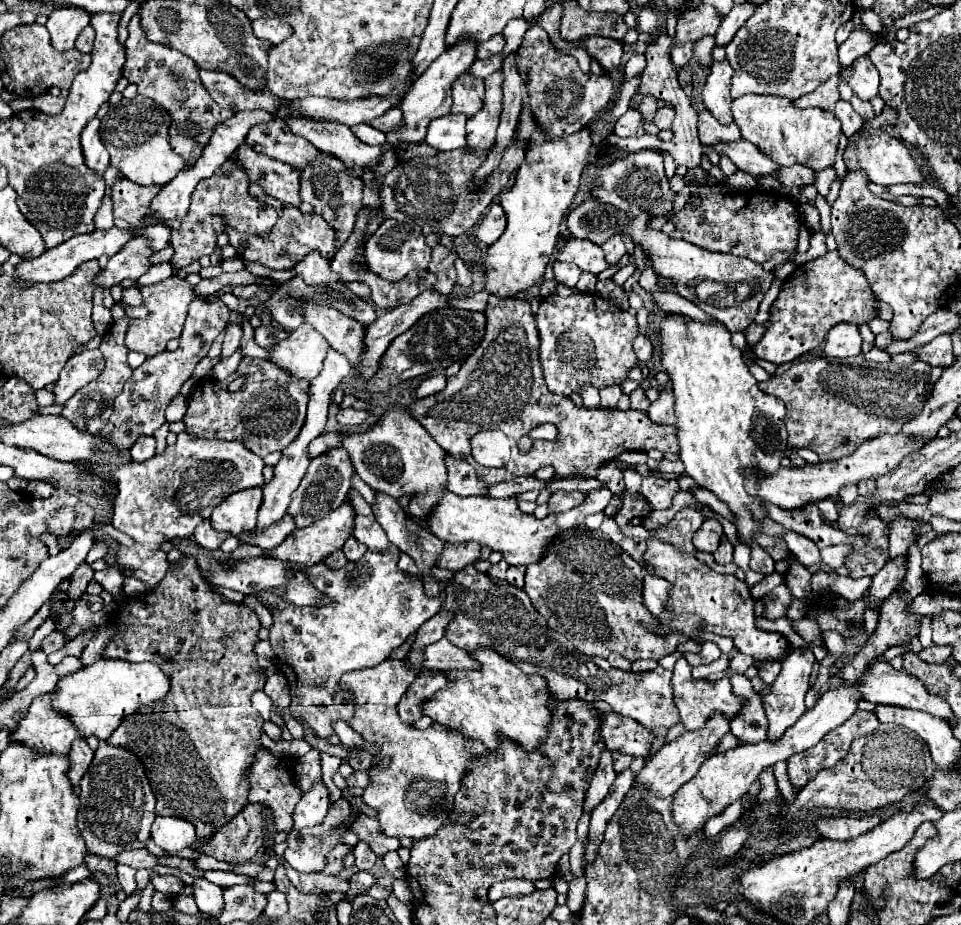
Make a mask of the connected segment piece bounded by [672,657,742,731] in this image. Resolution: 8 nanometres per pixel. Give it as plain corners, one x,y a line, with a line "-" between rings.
680,657
674,665
674,675
672,675
672,689
674,689
674,705
680,711
680,721
684,723
684,727
688,731
700,729
704,727
706,719
714,713
714,711
722,711
726,717
734,717
740,709
742,709
742,699
732,695
732,687
728,677
718,679
718,681
708,681
708,679
694,679
692,677
692,667
690,663

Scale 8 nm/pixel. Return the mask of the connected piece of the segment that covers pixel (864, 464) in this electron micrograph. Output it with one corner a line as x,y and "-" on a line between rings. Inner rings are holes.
896,433
896,435
882,435
870,441
864,441
852,455
844,457
844,459
836,459
836,461
828,461
828,463
818,463
818,465
804,465
804,467
780,467
780,471
776,471
770,477
762,477
762,479
754,479
748,477
748,493
750,495
758,495
762,501
774,503
780,509
794,509
798,505
804,503
816,503
824,497
838,497
840,489
844,489
846,485
860,485
862,481
868,479
880,479
884,477
888,471
894,471
902,459
906,459
908,455
912,455
912,451
920,451
920,447
924,447
928,441
926,439
910,439
904,433

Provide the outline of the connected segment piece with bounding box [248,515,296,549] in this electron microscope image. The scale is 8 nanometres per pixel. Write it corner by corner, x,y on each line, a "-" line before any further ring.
284,515
284,519
280,519
278,523
270,525
262,533
258,533
256,539
252,537
248,543
252,543
252,545
256,543
262,549
272,549
272,547
278,547
294,529
296,529
296,525
294,525
292,515

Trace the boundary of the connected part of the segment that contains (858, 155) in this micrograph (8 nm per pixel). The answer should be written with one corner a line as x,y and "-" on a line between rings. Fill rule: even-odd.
868,129
868,131
860,131
852,135
844,151
844,163
850,171
864,169
874,183
886,185
886,187
896,185
896,183
924,183
926,181
916,159
908,151
906,143
900,137
894,137
884,129

